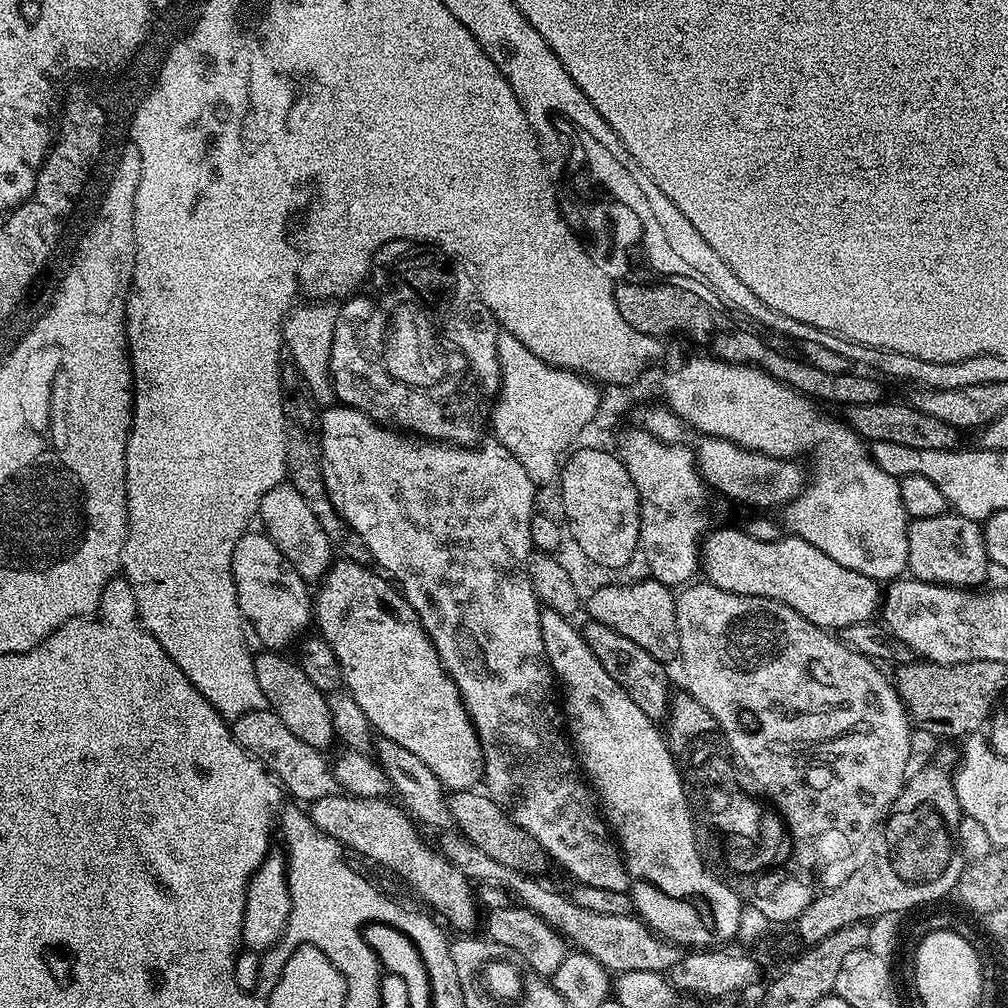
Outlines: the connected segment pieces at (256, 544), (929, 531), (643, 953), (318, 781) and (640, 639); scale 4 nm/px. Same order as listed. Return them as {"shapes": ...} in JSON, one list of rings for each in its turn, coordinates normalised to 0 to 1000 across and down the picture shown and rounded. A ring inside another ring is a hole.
{"shapes":[[[[256,526],[243,528],[233,540],[232,550],[229,551],[229,567],[239,610],[249,624],[251,621],[263,644],[282,644],[290,633],[295,634],[304,625],[302,623],[305,619],[309,618],[312,599],[307,580],[292,565],[291,560],[276,546],[265,529]]],[[[941,506],[936,512],[927,514],[911,514],[901,521],[901,563],[900,566],[908,574],[918,575],[920,579],[939,579],[945,583],[957,585],[967,584],[980,571],[982,557],[978,538],[976,537],[976,525],[971,519],[957,512],[949,512]]],[[[444,823],[435,834],[435,840],[443,853],[458,867],[473,878],[485,877],[498,879],[510,890],[519,901],[524,901],[530,907],[543,915],[550,924],[556,926],[572,944],[585,946],[604,965],[614,966],[625,962],[649,962],[663,966],[668,958],[674,954],[677,947],[676,938],[660,933],[651,928],[634,909],[614,909],[613,907],[589,907],[589,903],[577,903],[563,888],[543,881],[538,874],[532,873],[531,868],[522,865],[511,865],[506,859],[498,855],[490,855],[486,847],[474,843],[470,835],[457,829],[452,823]]],[[[269,702],[248,704],[229,715],[228,721],[230,731],[239,743],[254,751],[291,795],[309,796],[334,785],[333,767],[327,754],[321,751],[324,749],[318,743],[304,740],[304,736],[293,730],[284,721],[284,716],[280,716],[280,712],[276,712],[276,708],[272,708]]],[[[646,573],[631,575],[628,579],[599,579],[596,583],[591,583],[587,587],[587,592],[583,595],[583,611],[592,615],[595,619],[605,621],[605,625],[613,625],[620,633],[625,633],[641,645],[649,653],[653,653],[655,658],[663,661],[675,650],[675,626],[673,625],[673,609],[671,608],[672,588],[664,580],[653,577]]]]}

